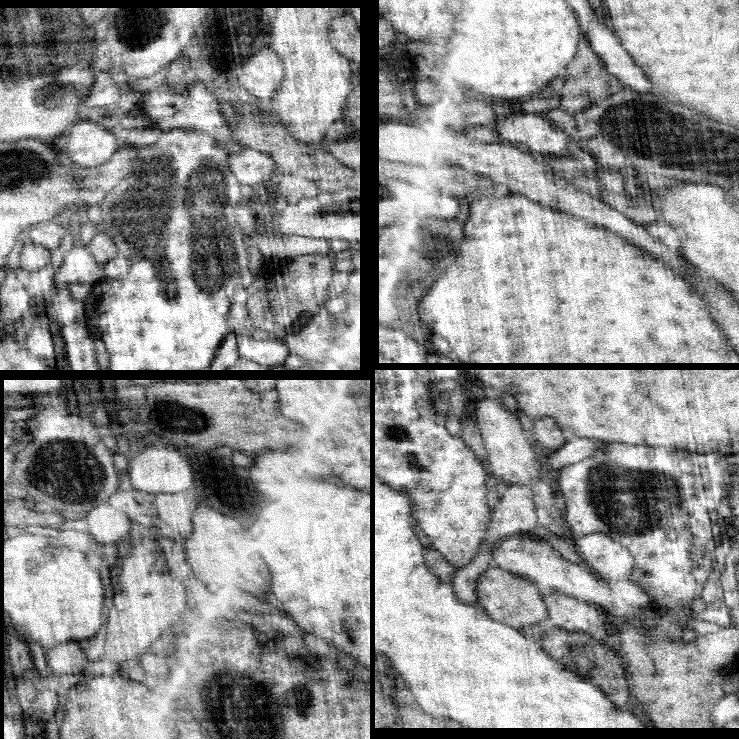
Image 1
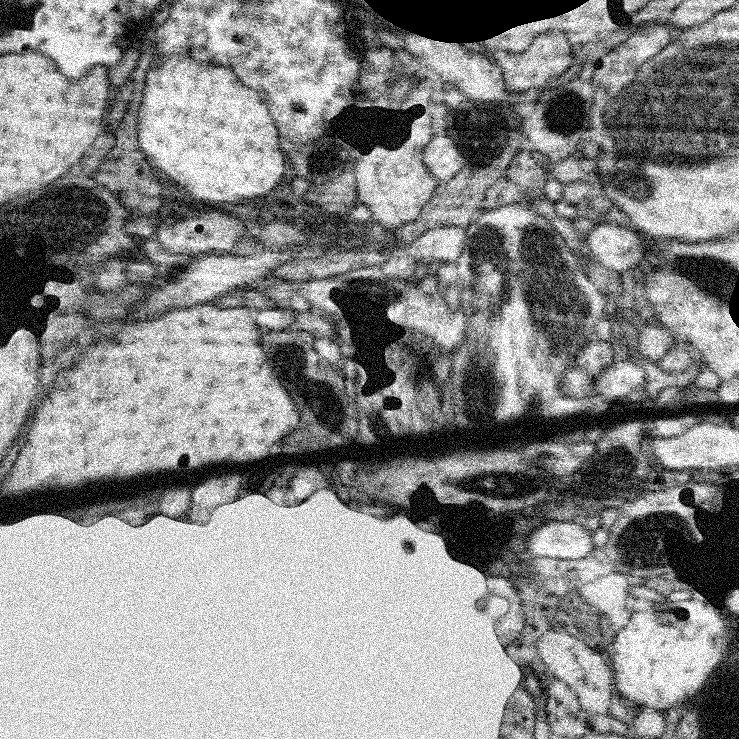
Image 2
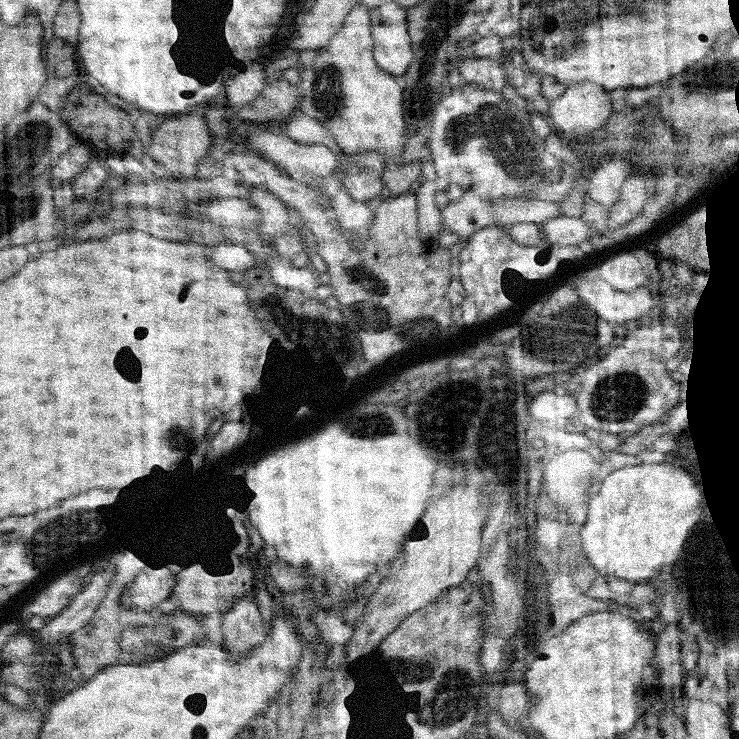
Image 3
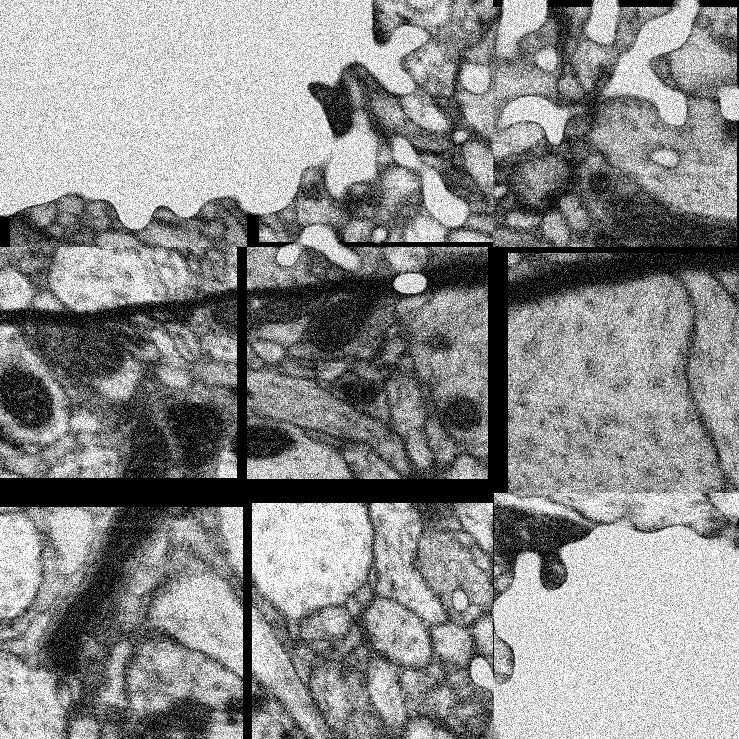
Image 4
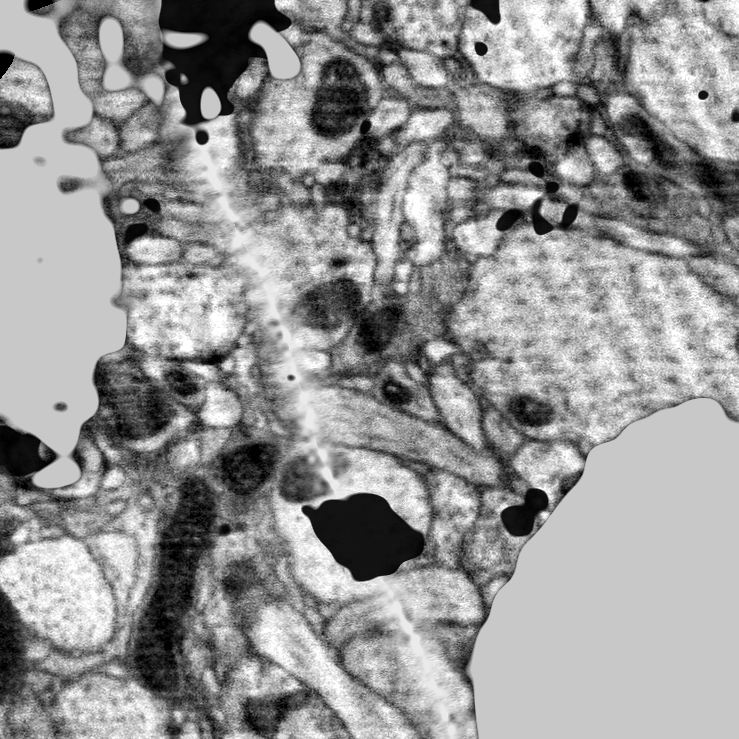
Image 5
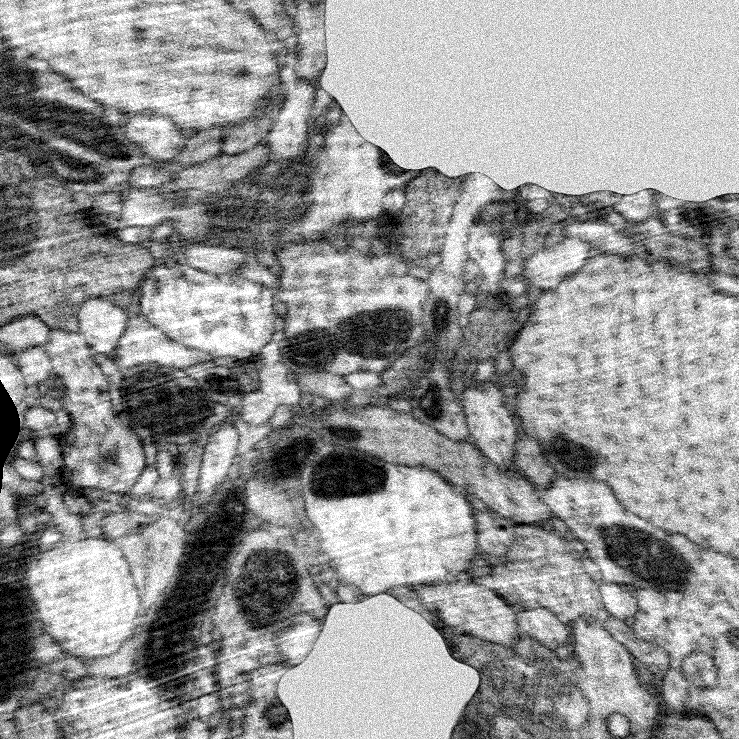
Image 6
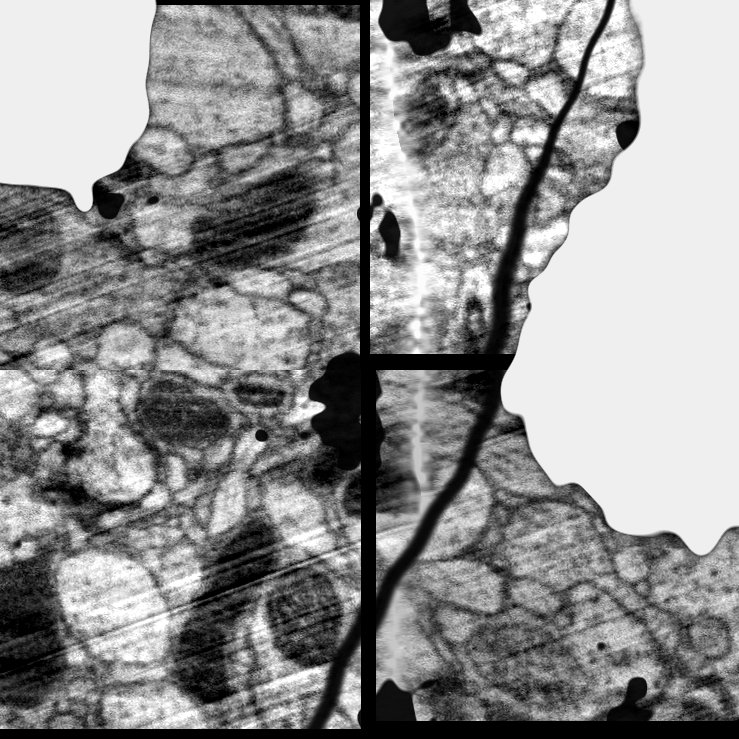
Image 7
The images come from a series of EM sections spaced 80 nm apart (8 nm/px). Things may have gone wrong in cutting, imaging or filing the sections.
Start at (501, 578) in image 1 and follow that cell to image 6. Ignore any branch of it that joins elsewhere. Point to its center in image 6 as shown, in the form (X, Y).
(481, 612)

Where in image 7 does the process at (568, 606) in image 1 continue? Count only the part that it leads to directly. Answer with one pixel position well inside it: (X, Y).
(527, 593)

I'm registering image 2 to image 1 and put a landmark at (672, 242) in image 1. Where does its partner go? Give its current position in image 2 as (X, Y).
(52, 370)

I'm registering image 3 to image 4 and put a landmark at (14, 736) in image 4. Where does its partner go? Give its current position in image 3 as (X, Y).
(581, 700)

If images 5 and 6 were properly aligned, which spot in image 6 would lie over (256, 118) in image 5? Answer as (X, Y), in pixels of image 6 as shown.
(331, 153)

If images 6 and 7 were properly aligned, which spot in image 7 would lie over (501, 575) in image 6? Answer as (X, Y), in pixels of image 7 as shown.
(502, 553)

